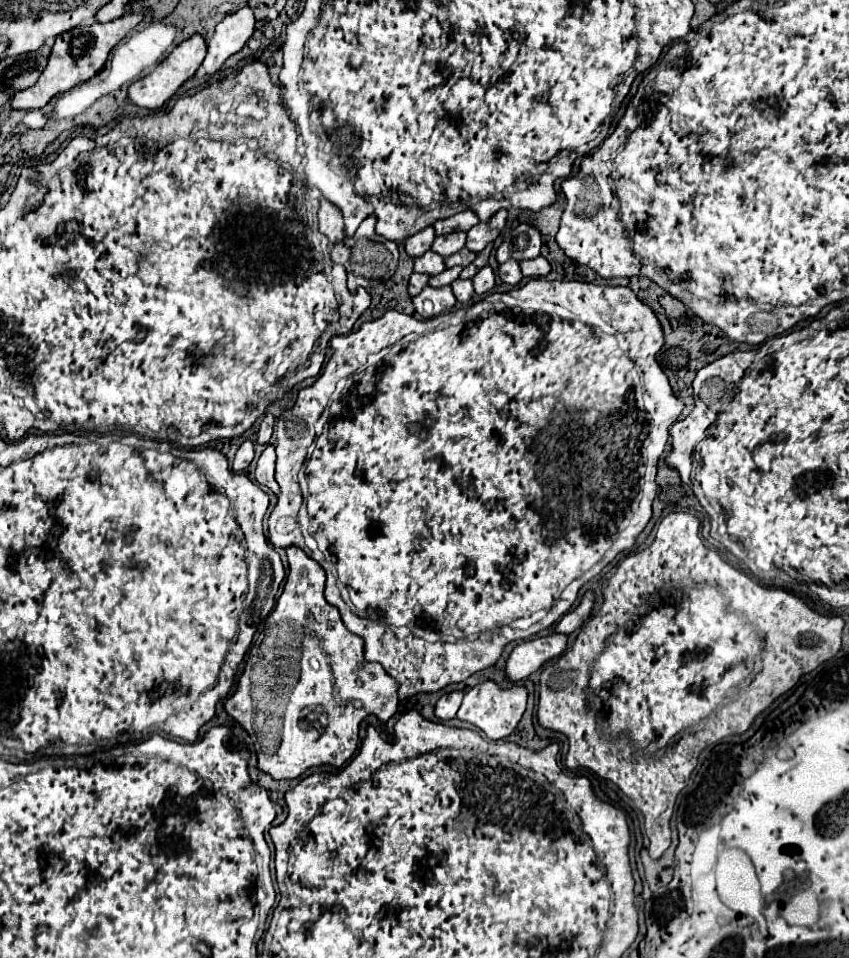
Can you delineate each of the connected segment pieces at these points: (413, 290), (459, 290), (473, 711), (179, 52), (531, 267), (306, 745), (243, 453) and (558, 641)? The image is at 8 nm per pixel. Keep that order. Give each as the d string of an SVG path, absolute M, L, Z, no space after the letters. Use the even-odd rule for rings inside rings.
M413 273L411 279L409 279L409 295L415 297L417 293L421 293L421 289L427 285L429 281L429 275L423 275L423 273Z
M457 279L457 281L453 281L451 283L451 289L453 289L453 295L455 295L455 299L459 301L459 303L467 303L467 301L471 301L471 297L475 295L473 293L473 283L471 283L471 279Z
M485 681L465 693L463 703L457 711L457 717L461 721L467 721L467 723L475 725L477 729L481 729L491 741L501 741L515 731L515 727L521 721L521 715L525 713L525 705L527 705L527 689L525 687L515 685L509 689L501 689L493 681Z
M193 35L189 37L187 41L183 41L181 45L177 45L157 67L153 73L149 73L147 77L135 81L129 85L129 101L133 105L139 105L139 107L145 107L145 109L159 109L167 99L171 99L177 89L195 75L195 71L199 69L199 65L203 63L203 57L207 53L207 45L205 45L205 39L201 35Z
M537 257L537 259L529 259L529 261L521 261L521 273L527 279L537 279L537 277L545 277L551 271L551 265L545 257Z
M297 545L287 547L287 559L289 573L283 593L277 599L271 615L265 619L263 637L251 645L253 653L247 657L243 673L237 677L231 697L223 701L227 715L233 717L255 739L257 769L271 775L275 781L297 779L305 773L305 769L311 767L341 767L353 757L357 749L361 721L369 715L375 715L381 723L387 723L399 707L397 681L393 681L393 677L389 677L381 665L369 661L365 663L361 637L349 633L337 613L337 607L325 601L323 567L307 557ZM311 659L319 661L319 669L311 665ZM333 659L337 659L337 671L331 663Z
M245 441L241 447L239 447L239 451L237 451L237 455L235 455L235 459L233 459L233 471L245 471L249 465L251 465L251 461L253 461L253 443L251 441Z
M551 633L547 637L537 637L531 641L523 641L515 645L505 661L505 679L521 681L529 677L533 671L541 669L545 661L559 657L567 649L567 635Z

